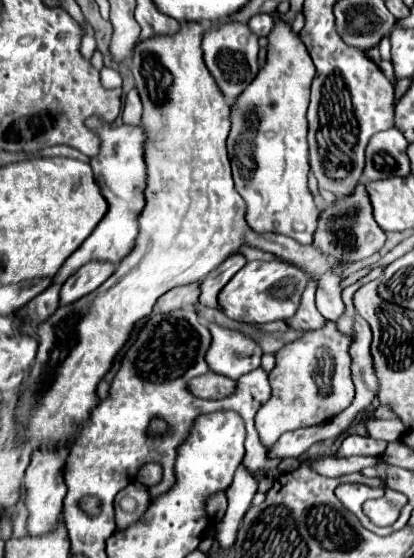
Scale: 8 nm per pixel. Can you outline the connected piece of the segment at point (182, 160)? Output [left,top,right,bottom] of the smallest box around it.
[16,24,330,446]

